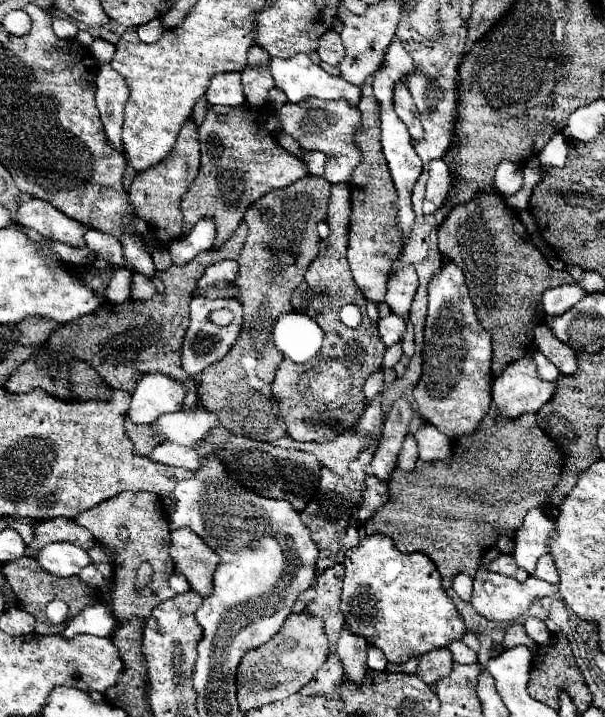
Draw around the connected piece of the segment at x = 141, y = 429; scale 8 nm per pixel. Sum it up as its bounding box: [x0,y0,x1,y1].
[125,417,157,455]

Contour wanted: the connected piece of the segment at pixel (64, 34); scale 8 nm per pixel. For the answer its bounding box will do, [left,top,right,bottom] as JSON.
[53,17,79,39]

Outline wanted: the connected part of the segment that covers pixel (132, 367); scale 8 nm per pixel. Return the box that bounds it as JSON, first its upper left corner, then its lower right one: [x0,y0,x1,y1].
[5,221,247,411]

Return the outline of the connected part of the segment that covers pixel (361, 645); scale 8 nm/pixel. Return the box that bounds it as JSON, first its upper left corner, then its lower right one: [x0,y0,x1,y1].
[337,627,367,685]

